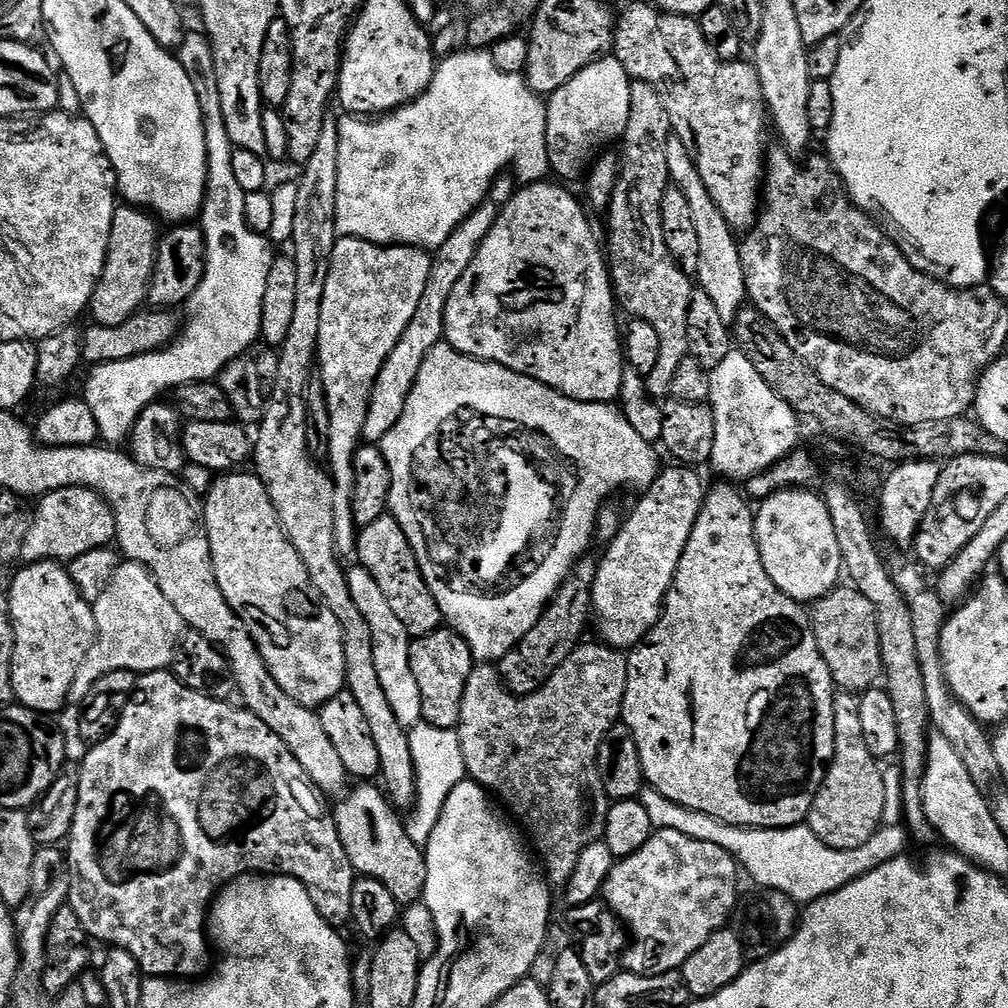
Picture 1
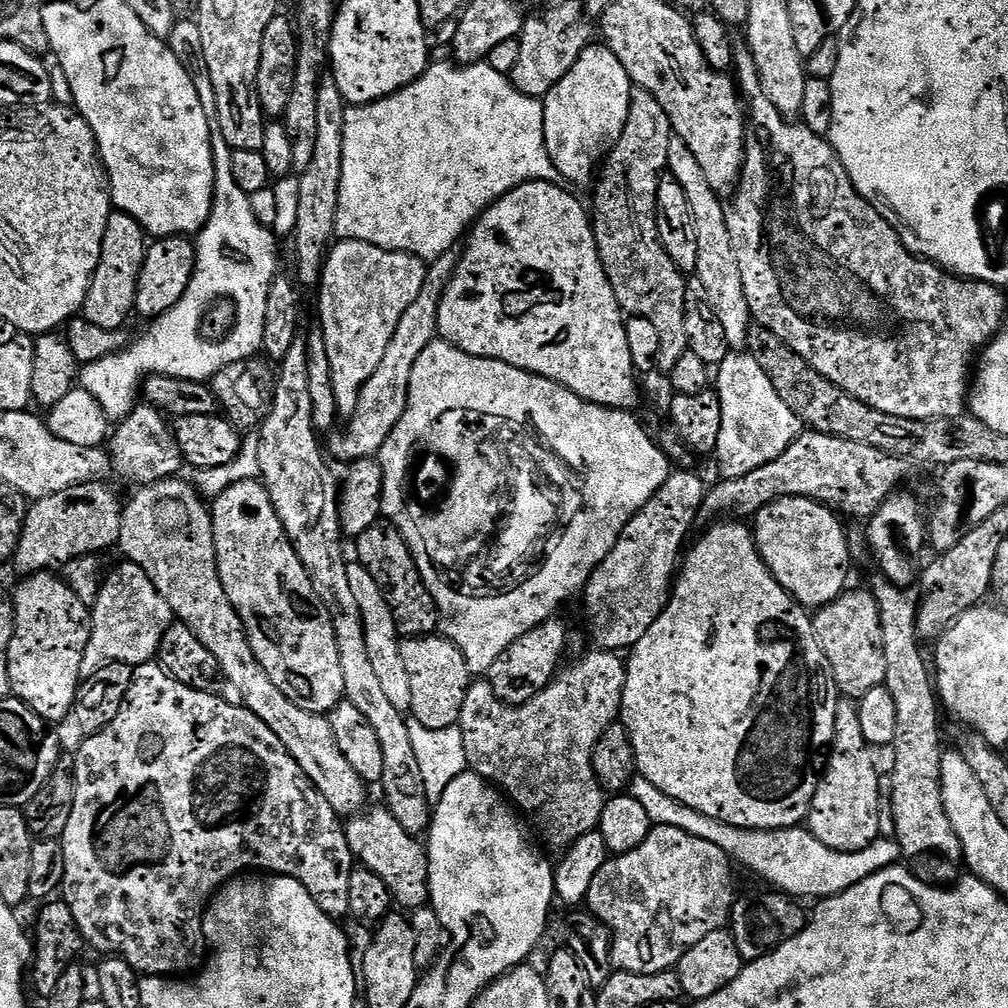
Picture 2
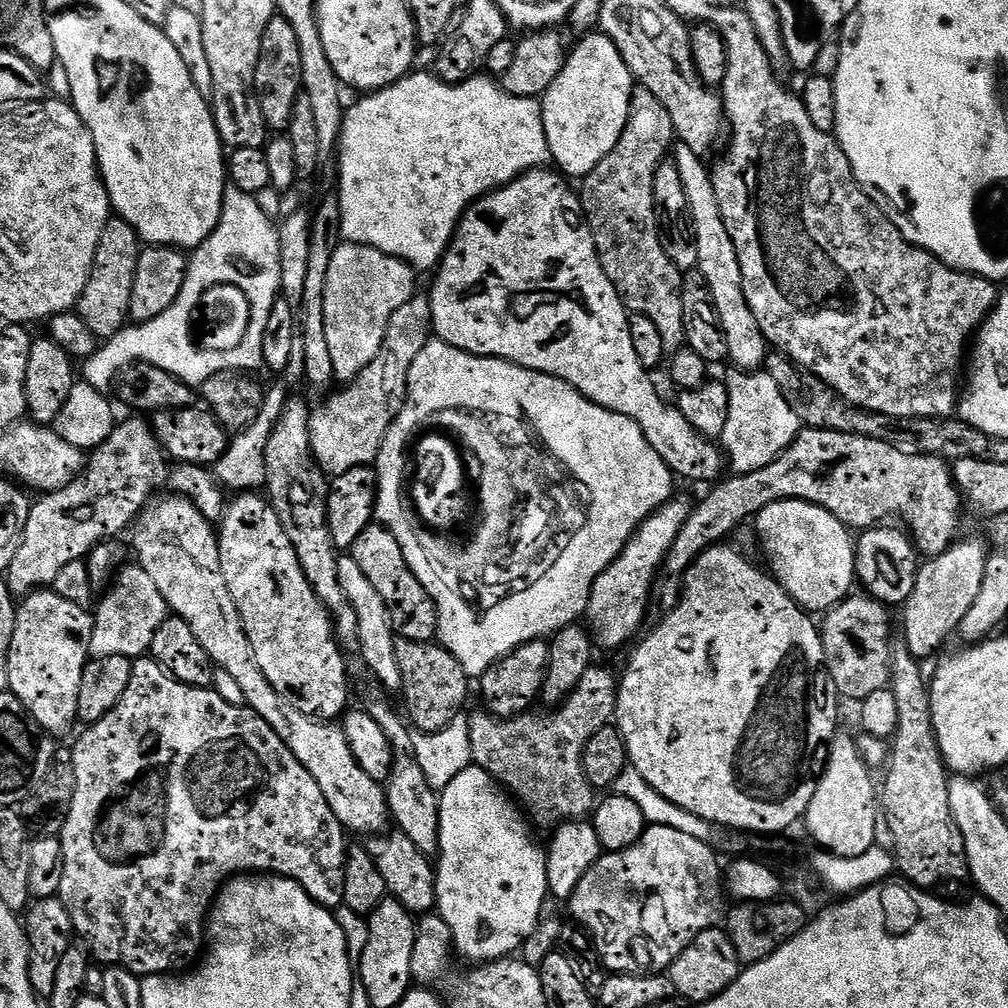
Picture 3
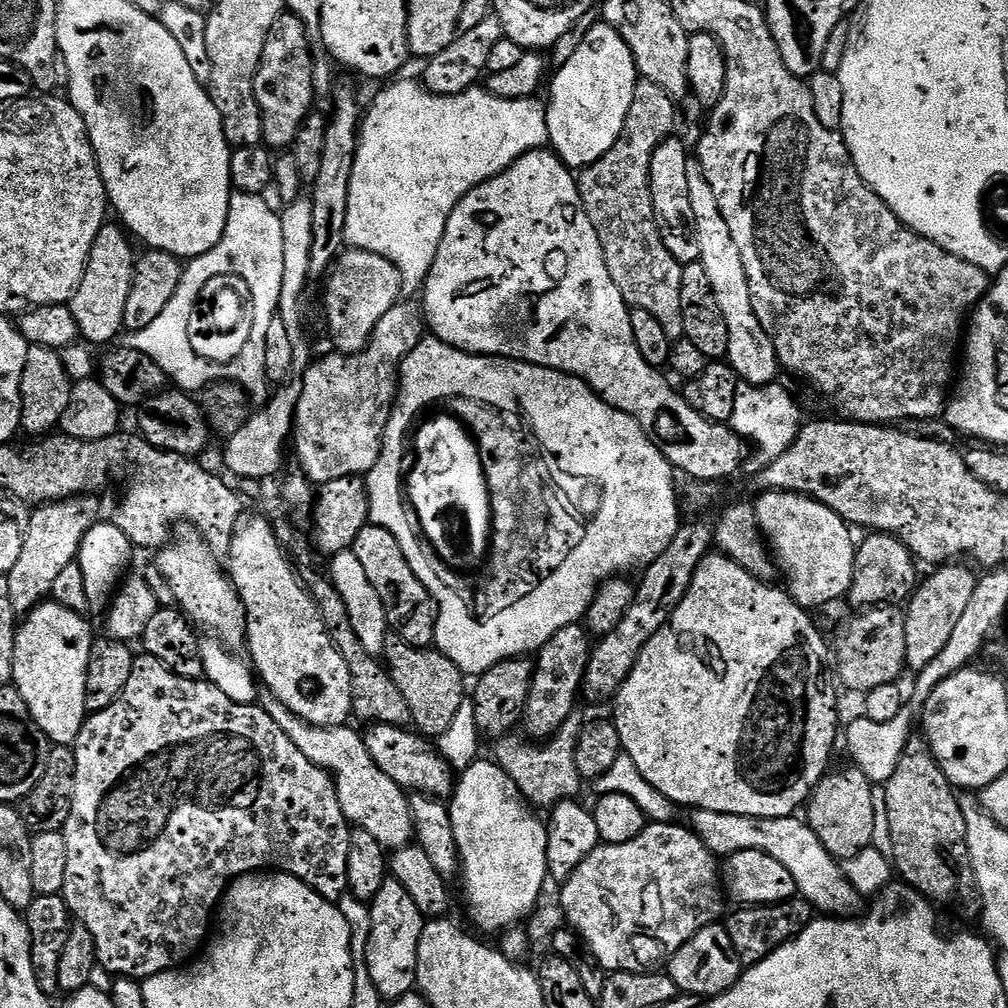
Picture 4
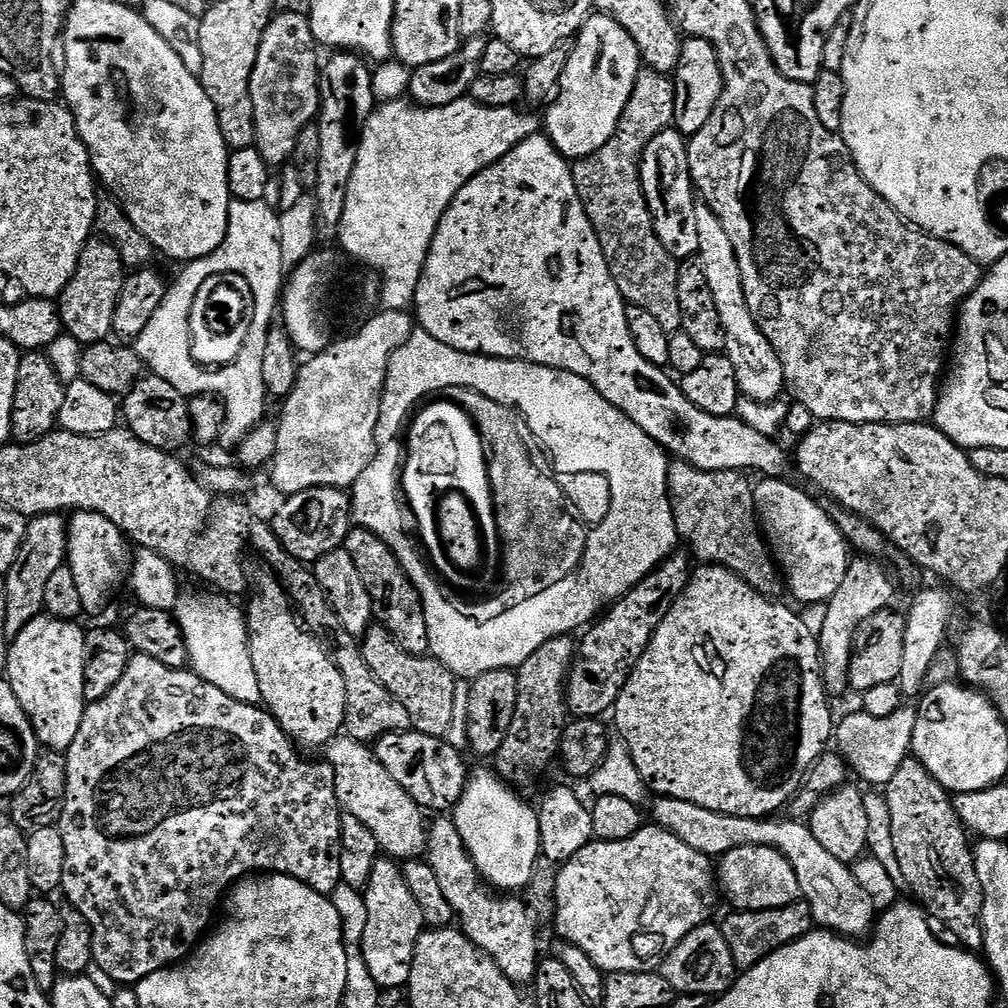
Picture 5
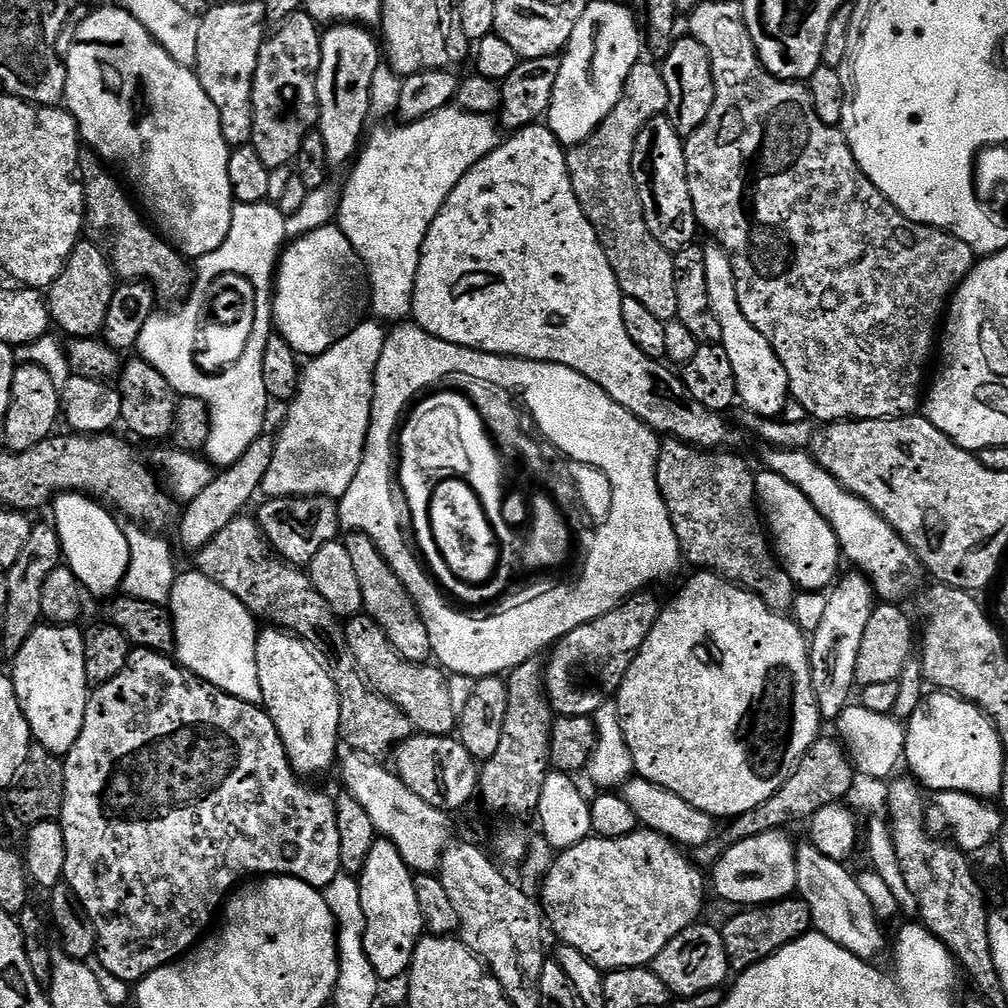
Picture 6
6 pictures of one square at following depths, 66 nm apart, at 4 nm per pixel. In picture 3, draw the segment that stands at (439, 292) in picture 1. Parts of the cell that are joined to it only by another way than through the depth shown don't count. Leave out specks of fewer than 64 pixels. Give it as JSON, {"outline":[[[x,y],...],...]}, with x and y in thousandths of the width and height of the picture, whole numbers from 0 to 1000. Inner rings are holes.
{"outline":[[[414,292],[391,311],[391,315],[387,315],[381,345],[371,357],[356,369],[352,377],[342,380],[338,389],[330,388],[326,397],[309,406],[306,418],[310,452],[313,455],[313,462],[326,473],[372,461],[383,427],[405,392],[407,363],[411,363],[411,355],[415,355],[429,332],[429,299],[424,293]]]}

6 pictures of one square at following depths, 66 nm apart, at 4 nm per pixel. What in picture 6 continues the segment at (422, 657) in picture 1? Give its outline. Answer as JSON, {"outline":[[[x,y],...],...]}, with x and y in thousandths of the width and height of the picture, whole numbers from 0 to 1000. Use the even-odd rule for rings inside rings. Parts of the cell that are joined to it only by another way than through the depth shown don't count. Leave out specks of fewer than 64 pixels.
{"outline":[[[364,609],[350,611],[340,620],[339,635],[345,638],[344,646],[357,670],[365,676],[365,682],[370,683],[375,689],[383,691],[387,696],[391,696],[391,700],[395,700],[395,704],[399,704],[399,708],[403,708],[403,712],[407,712],[410,723],[414,727],[423,730],[447,730],[453,725],[454,700],[446,688],[446,680],[441,664],[429,657],[412,659],[399,653],[393,648],[391,641],[387,641],[387,633],[383,633],[379,621],[375,621],[375,617],[371,617]]]}

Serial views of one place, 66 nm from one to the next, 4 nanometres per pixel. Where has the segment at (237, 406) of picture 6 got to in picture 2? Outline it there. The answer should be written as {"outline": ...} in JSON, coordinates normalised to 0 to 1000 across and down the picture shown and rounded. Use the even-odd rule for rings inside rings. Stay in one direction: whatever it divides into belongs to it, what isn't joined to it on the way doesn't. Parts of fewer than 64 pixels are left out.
{"outline":[[[211,134],[214,177],[210,208],[208,216],[193,235],[194,267],[177,304],[150,318],[148,325],[151,326],[140,337],[132,336],[122,348],[84,361],[79,366],[78,384],[97,395],[108,418],[120,416],[119,401],[130,402],[136,396],[145,373],[171,372],[206,379],[224,363],[247,357],[260,346],[260,327],[264,323],[264,292],[268,292],[270,279],[276,273],[274,238],[270,235],[271,227],[258,220],[252,212],[249,194],[236,186],[232,177],[232,164],[228,162],[231,150],[218,134]],[[214,299],[218,306],[242,306],[240,310],[230,308],[228,323],[232,329],[228,333],[228,345],[224,343],[222,351],[222,329],[216,331],[212,339],[208,339],[208,331],[204,331],[200,324],[201,313]]]}

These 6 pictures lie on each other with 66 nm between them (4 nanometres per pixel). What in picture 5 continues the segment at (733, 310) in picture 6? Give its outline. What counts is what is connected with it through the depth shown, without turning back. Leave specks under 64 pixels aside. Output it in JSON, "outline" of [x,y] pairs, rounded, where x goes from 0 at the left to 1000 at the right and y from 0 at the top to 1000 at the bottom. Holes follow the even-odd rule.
{"outline":[[[691,201],[690,215],[694,241],[692,256],[696,260],[696,268],[700,268],[700,280],[704,280],[704,292],[708,292],[710,313],[716,315],[718,349],[730,368],[735,394],[750,397],[752,400],[773,398],[776,393],[774,388],[777,390],[780,385],[776,359],[740,304],[736,268],[728,252],[728,240],[724,240],[724,232],[720,232],[716,220],[712,220],[712,216],[701,202]]]}

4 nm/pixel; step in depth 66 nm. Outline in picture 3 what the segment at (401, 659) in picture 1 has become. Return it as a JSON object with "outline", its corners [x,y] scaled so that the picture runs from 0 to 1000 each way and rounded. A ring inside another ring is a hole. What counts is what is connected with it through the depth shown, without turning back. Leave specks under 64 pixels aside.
{"outline":[[[347,550],[337,552],[335,558],[335,577],[339,577],[339,585],[343,585],[343,593],[347,593],[347,601],[351,601],[351,609],[355,609],[355,627],[357,629],[357,646],[365,663],[370,667],[372,674],[386,688],[396,688],[400,684],[399,665],[395,661],[395,649],[393,648],[394,630],[389,623],[387,605],[383,597],[379,597],[379,589],[371,585],[367,573],[363,573],[361,566],[355,563],[355,558]]]}

